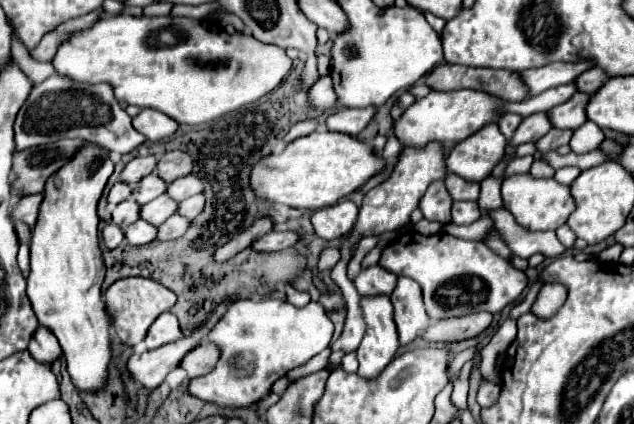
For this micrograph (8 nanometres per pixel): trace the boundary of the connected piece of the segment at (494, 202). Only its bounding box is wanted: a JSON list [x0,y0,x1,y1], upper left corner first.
[477,176,503,212]

